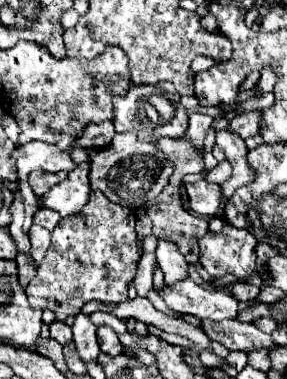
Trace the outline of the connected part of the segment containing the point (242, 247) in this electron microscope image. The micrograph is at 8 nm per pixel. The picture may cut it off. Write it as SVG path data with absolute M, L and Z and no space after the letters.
M224 224L218 234L206 232L198 238L200 262L210 276L236 274L240 280L256 270L256 238L248 230Z

